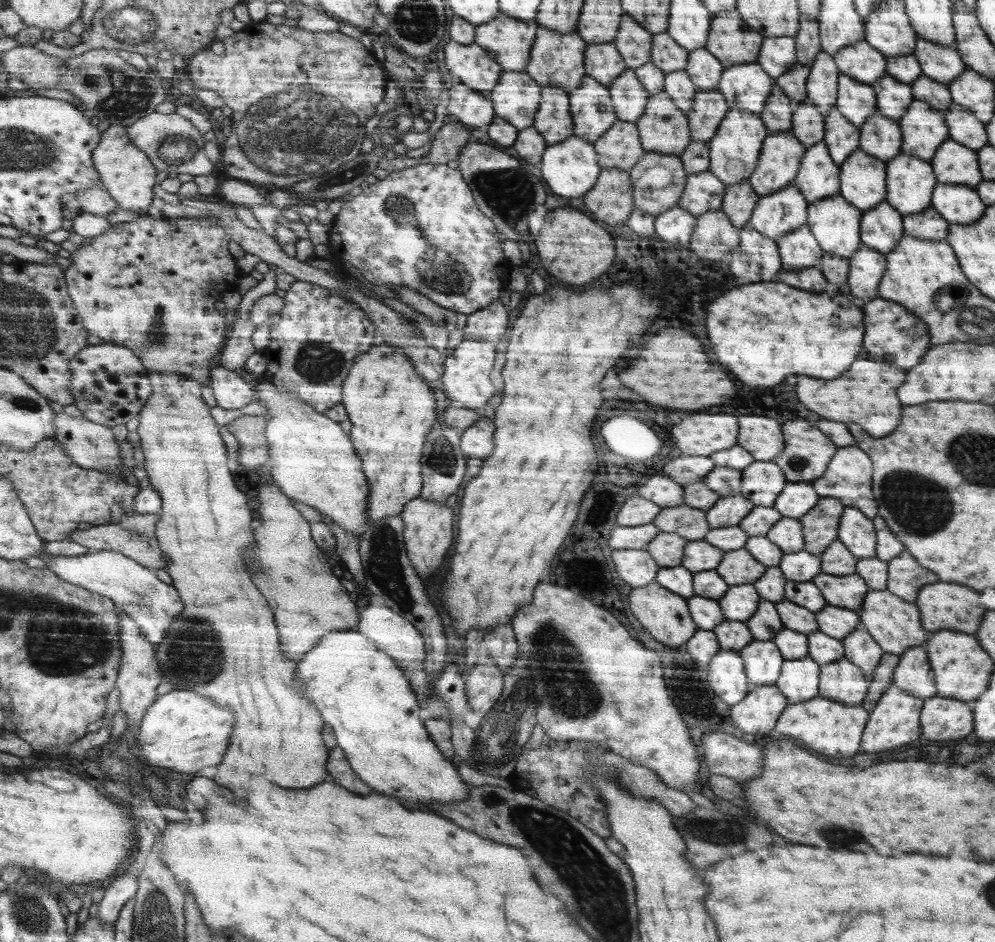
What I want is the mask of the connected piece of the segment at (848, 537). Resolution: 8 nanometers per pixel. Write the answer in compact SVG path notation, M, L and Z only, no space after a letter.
M845 507L838 529L838 541L845 543L858 558L877 556L877 532L873 519L858 507Z

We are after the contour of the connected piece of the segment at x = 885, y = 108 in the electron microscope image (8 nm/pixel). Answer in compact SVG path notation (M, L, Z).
M888 73L878 78L878 81L874 82L871 86L877 93L877 112L897 122L903 117L903 114L906 114L909 104L915 100L911 91L911 85L896 80L896 78L890 76Z

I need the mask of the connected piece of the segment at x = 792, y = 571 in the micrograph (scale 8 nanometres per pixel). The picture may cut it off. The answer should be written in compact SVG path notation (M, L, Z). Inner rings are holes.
M802 549L795 553L783 554L777 567L788 581L806 582L821 572L821 560L819 556Z

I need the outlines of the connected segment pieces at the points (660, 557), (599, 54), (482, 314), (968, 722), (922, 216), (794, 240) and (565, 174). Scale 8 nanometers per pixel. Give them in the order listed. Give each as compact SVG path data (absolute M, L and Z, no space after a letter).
M660 532L644 549L649 551L660 567L675 567L681 564L684 545L688 541L676 533Z
M613 43L588 44L585 53L586 76L609 86L616 81L625 70L625 59Z
M500 299L476 313L464 317L465 340L486 340L498 342L506 330L509 310Z
M940 698L926 699L922 709L922 734L930 740L958 740L972 732L972 710L968 704Z
M930 207L924 212L903 216L903 230L906 235L924 240L944 240L948 236L951 226L934 208Z
M807 225L790 234L784 234L776 244L782 270L812 269L819 267L823 260L824 251Z
M577 136L566 138L566 141L548 146L540 166L542 166L542 176L546 178L550 190L558 196L564 196L564 198L580 198L580 196L584 198L597 184L602 169L593 143L586 142L585 139Z

